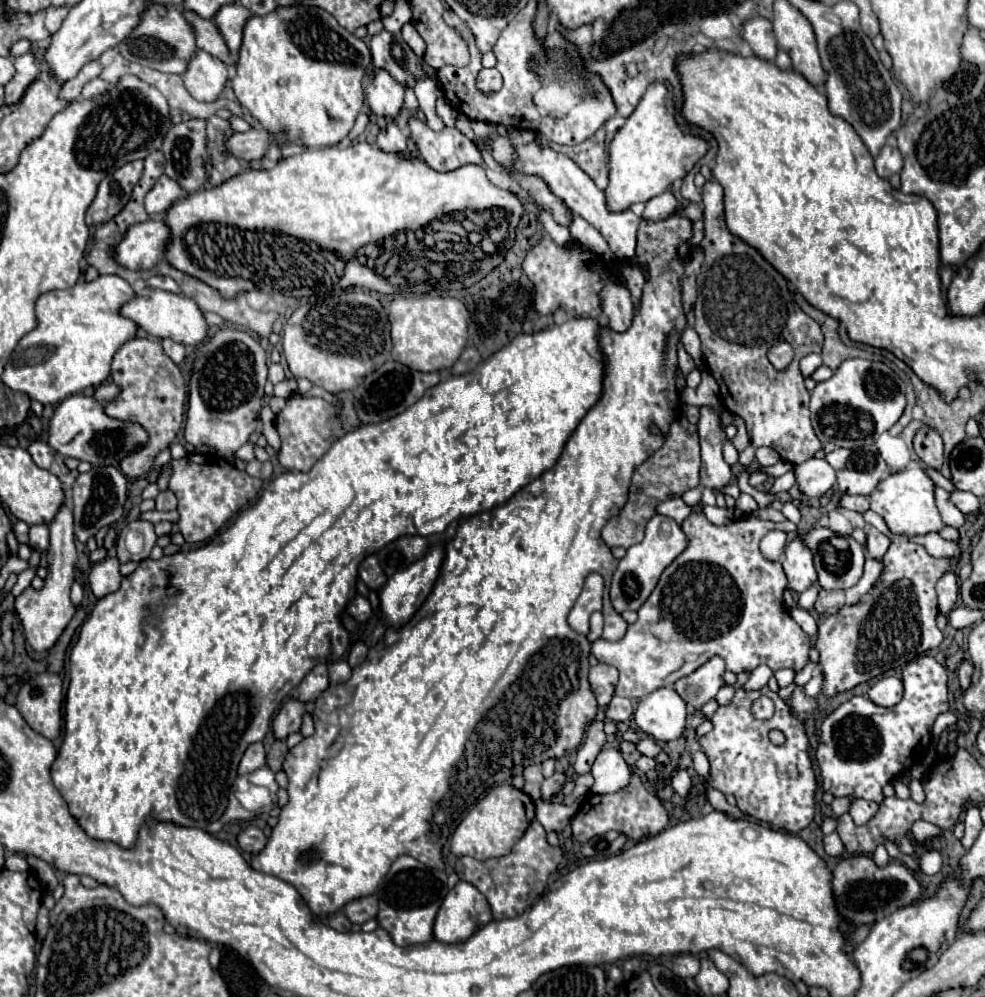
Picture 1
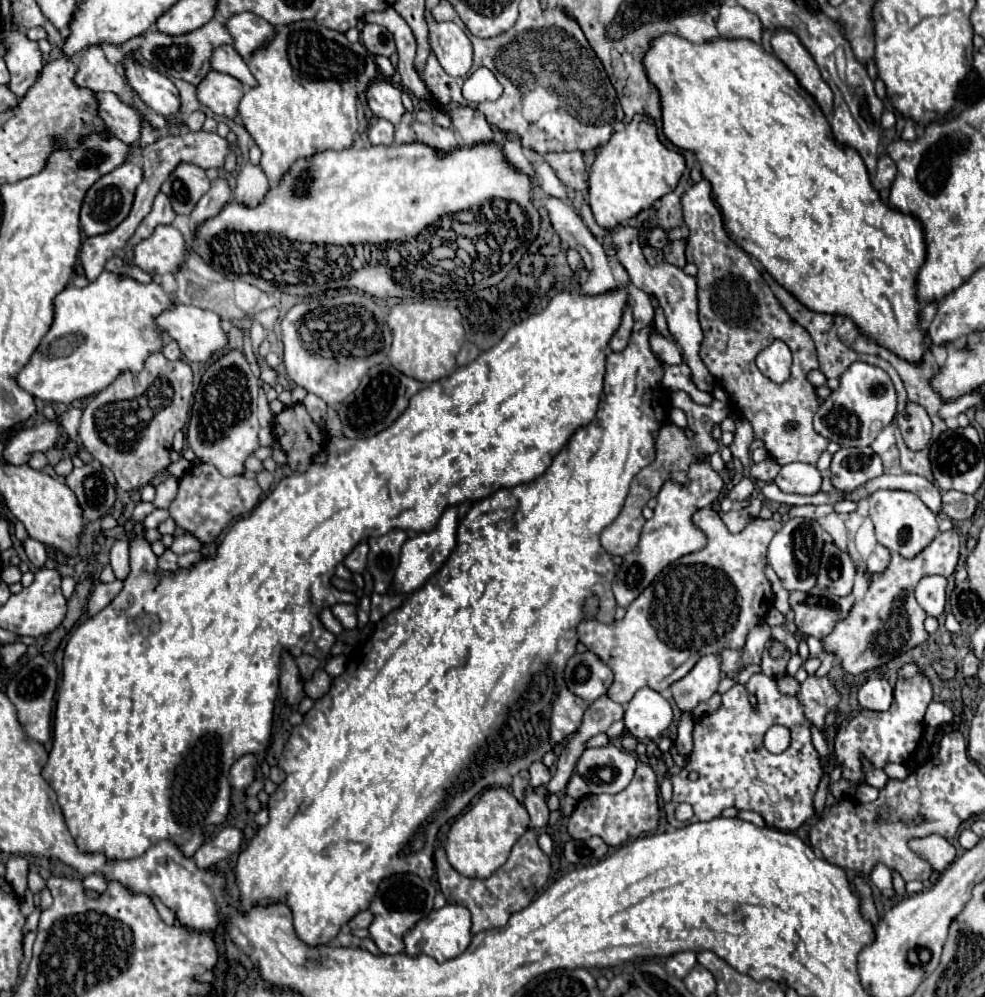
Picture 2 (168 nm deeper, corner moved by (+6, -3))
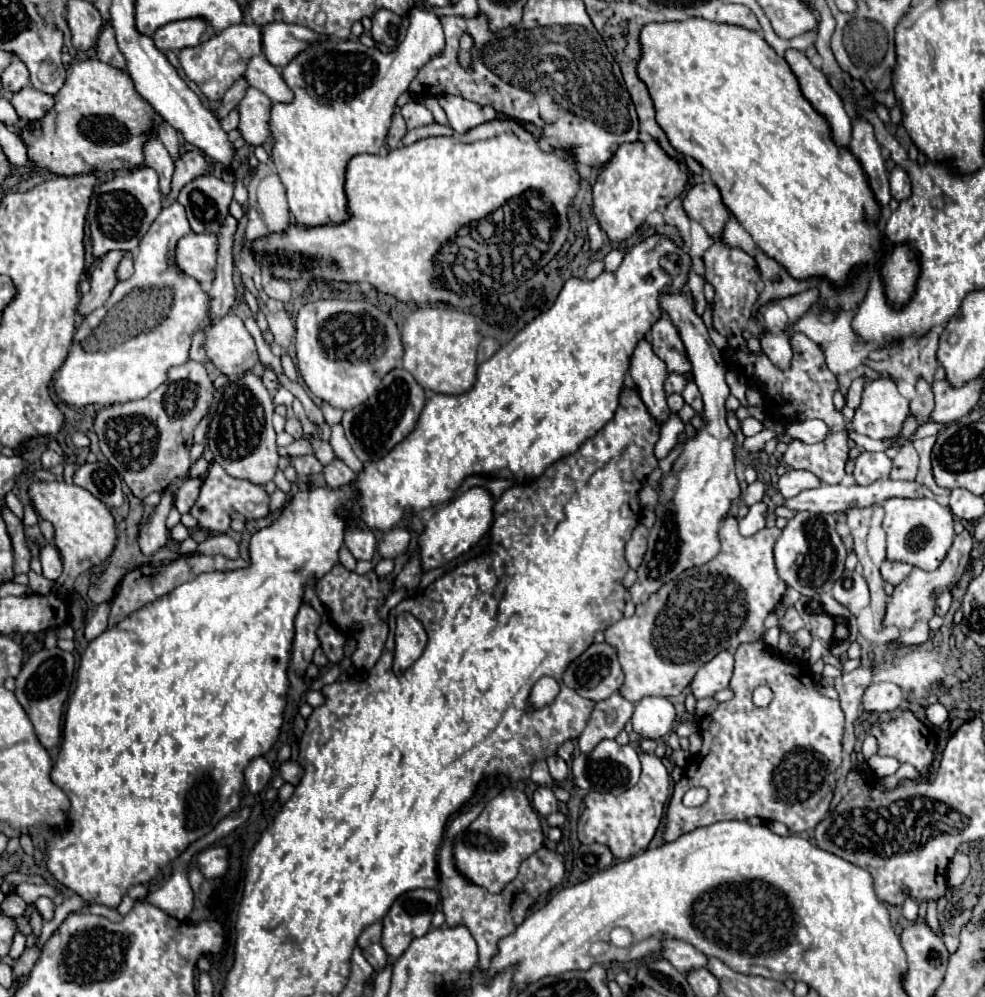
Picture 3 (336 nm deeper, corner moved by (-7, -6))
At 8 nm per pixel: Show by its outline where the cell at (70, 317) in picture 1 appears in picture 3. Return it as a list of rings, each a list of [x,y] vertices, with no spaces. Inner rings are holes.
[[[180,202],[162,208],[134,254],[132,278],[118,282],[108,302],[84,318],[76,330],[72,350],[54,382],[56,396],[62,402],[78,408],[88,404],[110,406],[140,400],[168,380],[170,368],[188,362],[192,336],[210,308],[210,296],[202,290],[200,282],[176,266],[176,244],[190,232]],[[108,308],[112,310],[106,316]]]

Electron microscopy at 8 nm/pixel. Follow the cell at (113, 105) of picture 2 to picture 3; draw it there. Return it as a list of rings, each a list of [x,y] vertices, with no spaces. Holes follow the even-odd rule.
[[[154,138],[154,140],[146,142],[144,156],[146,156],[146,166],[154,168],[158,172],[158,176],[160,176],[160,190],[162,190],[162,194],[168,196],[172,174],[174,174],[174,160],[170,158],[168,150],[164,148],[164,144],[158,138]]]

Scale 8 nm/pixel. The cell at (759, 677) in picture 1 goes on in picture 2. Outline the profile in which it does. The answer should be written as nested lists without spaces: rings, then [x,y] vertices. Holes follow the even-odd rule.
[[[767,651],[763,653],[763,661],[761,661],[761,671],[771,677],[771,679],[781,679],[785,675],[785,665],[787,659],[771,659],[771,655],[767,655]]]

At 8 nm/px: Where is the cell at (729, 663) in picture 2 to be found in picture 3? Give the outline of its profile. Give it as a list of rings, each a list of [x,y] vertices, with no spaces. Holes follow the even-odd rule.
[[[764,638],[740,644],[734,660],[736,664],[730,680],[730,690],[734,692],[734,696],[728,702],[720,702],[712,714],[700,720],[700,736],[704,744],[702,750],[692,756],[692,764],[686,764],[684,776],[674,784],[672,798],[666,810],[664,842],[672,842],[682,834],[692,832],[694,828],[710,826],[720,820],[744,822],[754,816],[760,820],[782,822],[788,826],[790,832],[800,834],[814,828],[828,812],[836,788],[836,768],[842,762],[844,712],[840,708],[840,702],[820,694],[816,682],[798,666],[802,662],[786,660],[782,654],[766,646]],[[758,686],[768,686],[774,692],[774,698],[766,708],[758,708],[752,704],[752,692]],[[694,786],[706,786],[710,798],[698,808],[686,808],[682,804],[682,796]]]

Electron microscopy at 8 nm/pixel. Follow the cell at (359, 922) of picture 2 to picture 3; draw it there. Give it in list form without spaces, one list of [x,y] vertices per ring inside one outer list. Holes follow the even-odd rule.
[[[376,922],[376,924],[368,926],[368,928],[360,934],[360,938],[358,938],[358,946],[364,950],[368,944],[376,944],[376,942],[380,942],[380,936],[382,936],[382,924]]]

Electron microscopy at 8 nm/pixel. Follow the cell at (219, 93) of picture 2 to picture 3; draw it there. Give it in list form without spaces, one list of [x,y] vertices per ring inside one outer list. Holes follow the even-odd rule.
[[[248,88],[248,94],[238,104],[240,110],[240,132],[248,144],[272,144],[274,136],[270,130],[270,110],[272,102],[266,94],[256,88]]]

